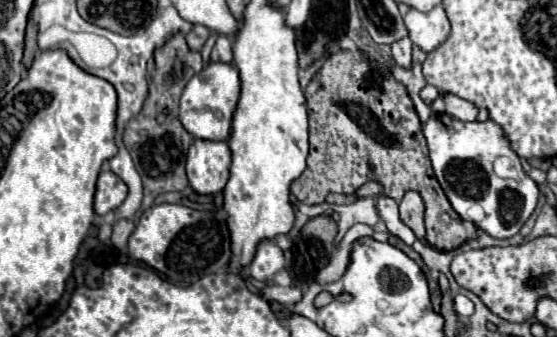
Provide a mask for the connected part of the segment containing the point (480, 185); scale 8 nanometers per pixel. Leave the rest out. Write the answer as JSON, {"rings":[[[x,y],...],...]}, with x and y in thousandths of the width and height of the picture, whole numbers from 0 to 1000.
{"rings":[[[777,338],[758,386],[770,427],[781,522],[813,623],[885,706],[907,712],[925,700],[957,635],[968,558],[939,510],[932,463],[917,451],[903,386],[892,368],[882,368],[882,356],[828,362],[788,338]]]}

